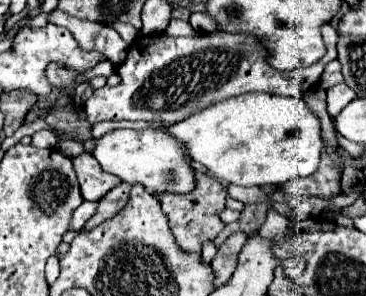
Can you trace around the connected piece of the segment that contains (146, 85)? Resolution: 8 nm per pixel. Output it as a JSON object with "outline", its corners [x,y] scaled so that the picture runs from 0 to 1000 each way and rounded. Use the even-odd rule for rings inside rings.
{"outline":[[[880,81],[880,135],[891,182],[847,230],[770,243],[727,209],[727,155],[694,122],[585,101],[514,128],[464,128],[454,115],[393,122],[350,169],[350,196],[322,223],[333,277],[311,297],[257,304],[230,372],[240,405],[399,405],[399,412],[492,412],[557,365],[672,311],[738,311],[770,324],[825,324],[869,291],[885,216],[918,196],[923,115],[902,81]],[[661,135],[661,142],[656,142]]]}

